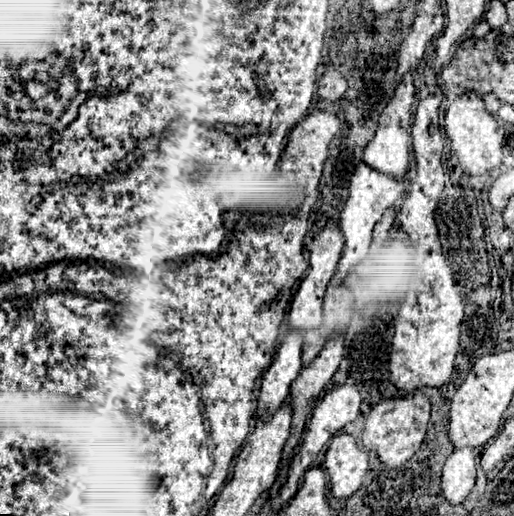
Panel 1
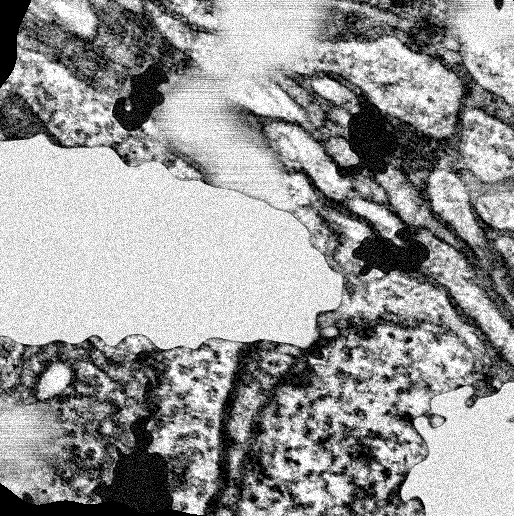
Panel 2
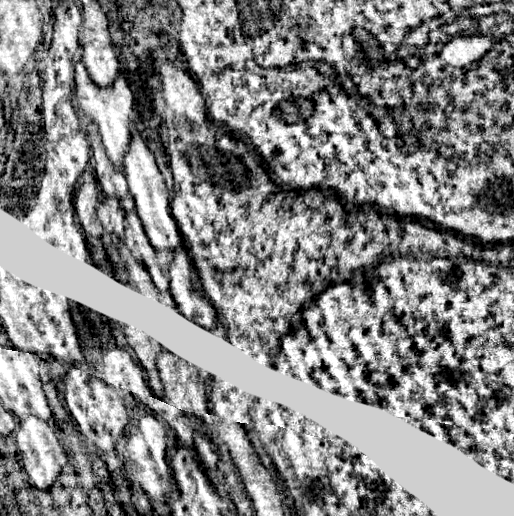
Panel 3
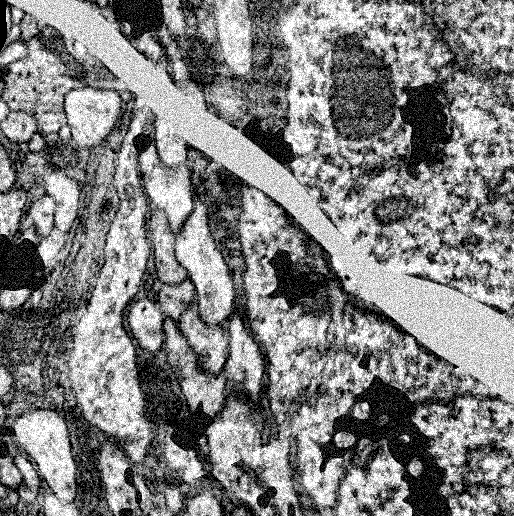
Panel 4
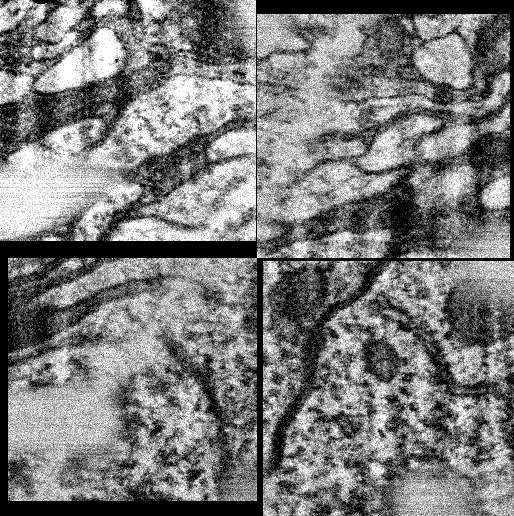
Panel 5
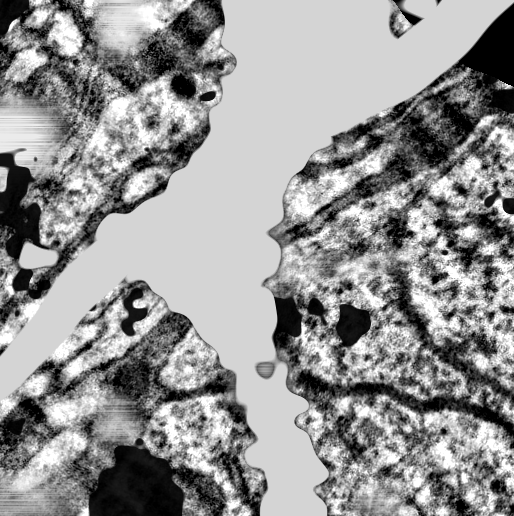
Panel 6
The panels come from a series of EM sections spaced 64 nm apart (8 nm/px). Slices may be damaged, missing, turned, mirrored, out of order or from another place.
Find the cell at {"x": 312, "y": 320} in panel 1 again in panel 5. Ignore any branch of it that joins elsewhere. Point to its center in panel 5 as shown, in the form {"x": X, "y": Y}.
{"x": 331, "y": 185}

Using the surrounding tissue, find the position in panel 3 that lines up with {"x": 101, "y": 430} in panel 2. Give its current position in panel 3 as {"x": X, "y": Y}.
{"x": 488, "y": 116}

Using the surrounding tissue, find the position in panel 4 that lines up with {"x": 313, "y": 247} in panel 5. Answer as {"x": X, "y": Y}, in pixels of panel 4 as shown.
{"x": 256, "y": 264}

